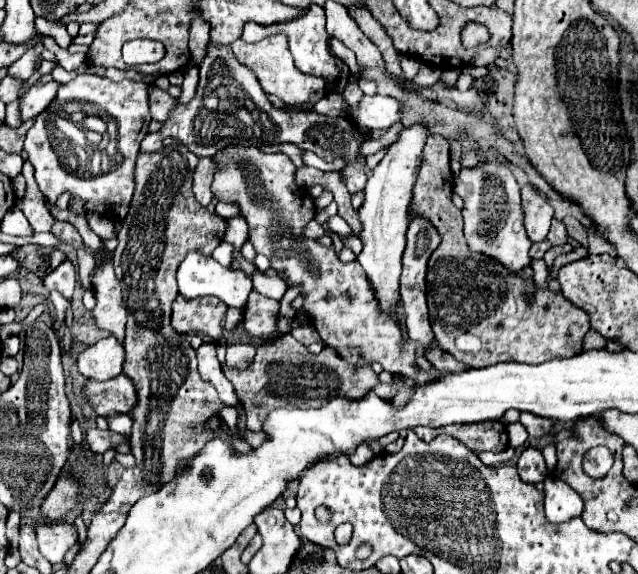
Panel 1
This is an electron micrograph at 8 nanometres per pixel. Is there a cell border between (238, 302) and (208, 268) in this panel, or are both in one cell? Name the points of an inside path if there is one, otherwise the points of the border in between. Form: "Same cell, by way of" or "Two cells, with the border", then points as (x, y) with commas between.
Same cell, by way of (219, 283)

